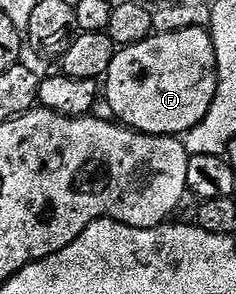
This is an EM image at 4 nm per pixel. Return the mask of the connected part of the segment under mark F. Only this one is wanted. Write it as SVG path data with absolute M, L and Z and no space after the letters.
M201 26L181 28L177 32L153 32L137 44L118 47L101 90L105 98L107 94L107 106L112 110L110 113L122 125L139 130L142 134L186 134L193 124L203 119L205 112L209 112L209 104L215 95L215 53L210 33Z

